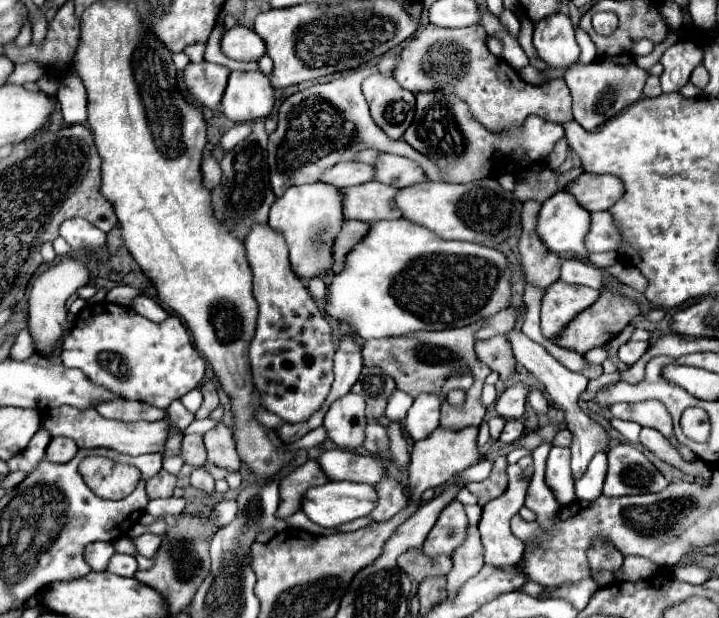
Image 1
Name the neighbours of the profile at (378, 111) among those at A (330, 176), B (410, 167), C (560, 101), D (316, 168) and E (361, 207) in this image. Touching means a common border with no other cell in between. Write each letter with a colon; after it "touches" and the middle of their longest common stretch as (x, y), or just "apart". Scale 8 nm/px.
A: apart
B: apart
C: touches (402, 86)
D: touches (370, 113)
E: apart

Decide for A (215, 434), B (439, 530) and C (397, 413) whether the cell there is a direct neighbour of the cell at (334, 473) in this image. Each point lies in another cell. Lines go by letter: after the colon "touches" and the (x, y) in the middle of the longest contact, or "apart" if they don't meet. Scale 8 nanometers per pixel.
A: apart
B: apart
C: apart

